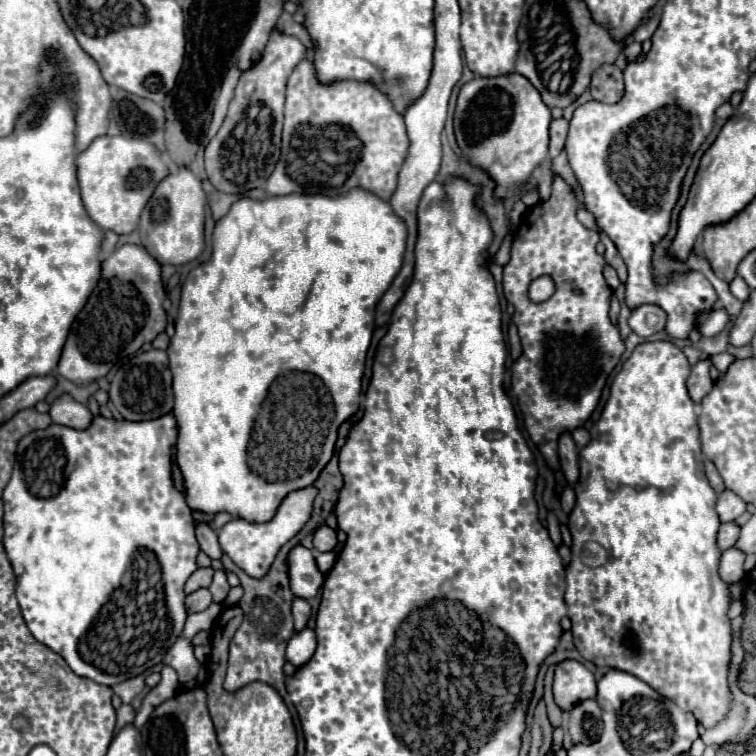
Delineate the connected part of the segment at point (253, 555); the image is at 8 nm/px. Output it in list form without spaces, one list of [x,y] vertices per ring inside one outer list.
[[[307,486],[307,488],[301,488],[301,490],[295,490],[295,492],[287,494],[283,498],[281,506],[277,508],[275,516],[269,522],[247,522],[243,518],[233,518],[231,522],[227,522],[217,532],[221,550],[225,554],[229,554],[229,558],[237,566],[241,566],[249,576],[261,578],[261,574],[265,574],[265,570],[269,570],[269,562],[273,562],[273,558],[277,556],[279,548],[287,540],[291,540],[305,526],[305,522],[309,520],[315,496],[317,496],[317,488],[315,486]]]

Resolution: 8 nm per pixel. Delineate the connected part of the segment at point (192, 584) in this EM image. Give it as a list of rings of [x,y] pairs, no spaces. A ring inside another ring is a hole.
[[[197,568],[197,570],[189,576],[189,580],[187,580],[187,584],[185,584],[185,594],[191,594],[191,592],[195,592],[195,590],[199,590],[199,588],[209,586],[211,580],[213,580],[213,568]]]

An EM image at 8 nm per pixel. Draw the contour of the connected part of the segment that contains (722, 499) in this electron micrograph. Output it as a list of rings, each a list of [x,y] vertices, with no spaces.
[[[723,490],[717,500],[717,514],[721,522],[733,522],[747,510],[747,504],[731,490]]]

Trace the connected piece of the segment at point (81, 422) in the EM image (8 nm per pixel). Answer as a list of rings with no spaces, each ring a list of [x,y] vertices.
[[[61,396],[51,404],[49,416],[55,424],[73,428],[73,430],[85,430],[93,422],[93,414],[87,406],[75,402],[71,396]]]

